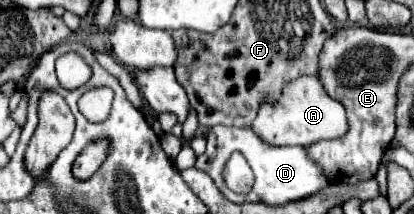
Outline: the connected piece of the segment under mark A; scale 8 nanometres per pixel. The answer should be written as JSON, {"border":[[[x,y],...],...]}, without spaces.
{"border":[[[300,77],[294,83],[286,85],[284,95],[278,103],[264,103],[260,107],[258,117],[252,123],[252,129],[262,141],[270,145],[308,147],[324,139],[340,139],[342,135],[346,135],[346,129],[350,127],[346,109],[340,105],[340,101],[332,99],[316,77]]]}

